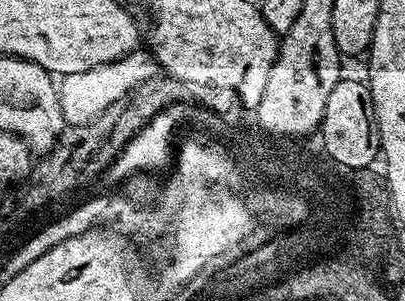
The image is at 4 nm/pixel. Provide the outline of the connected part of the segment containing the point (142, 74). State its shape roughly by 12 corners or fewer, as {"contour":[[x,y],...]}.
{"contour":[[136,50],[57,87],[66,123],[114,109],[153,79],[152,53]]}

